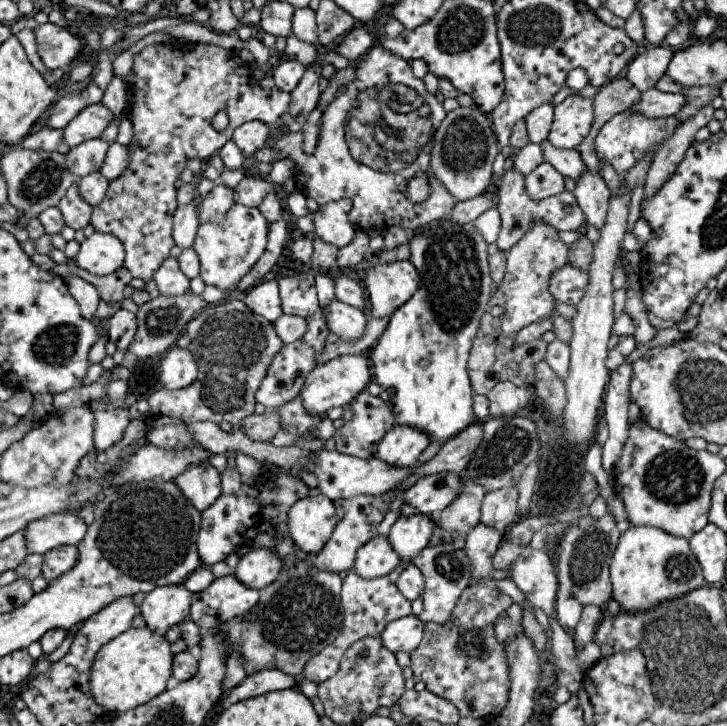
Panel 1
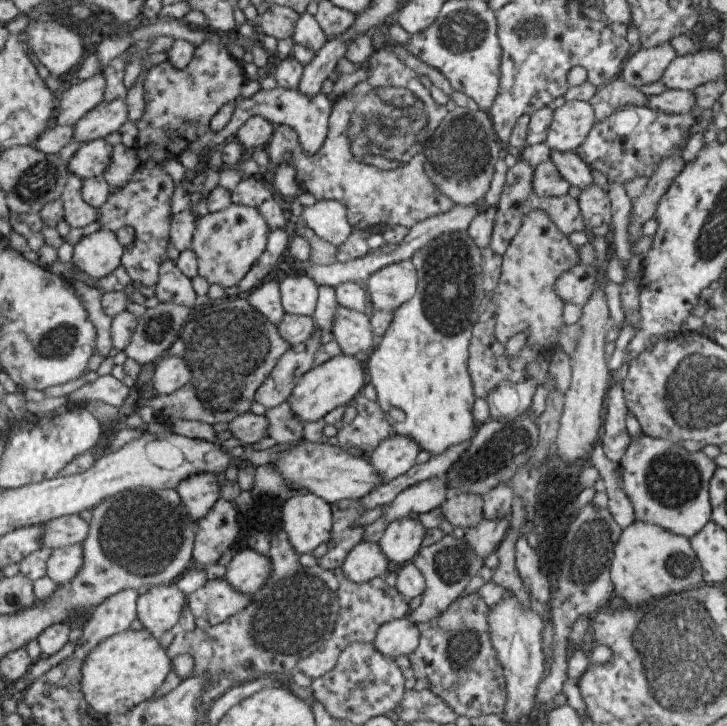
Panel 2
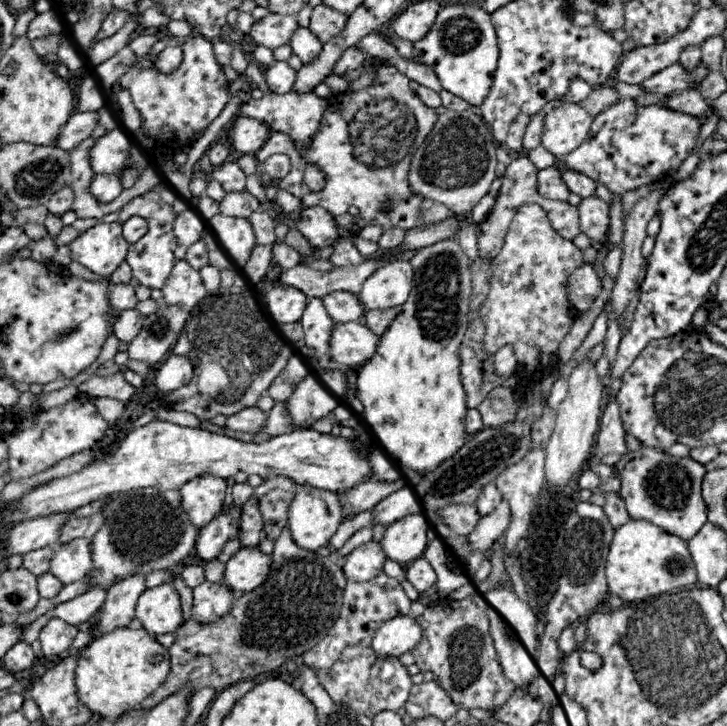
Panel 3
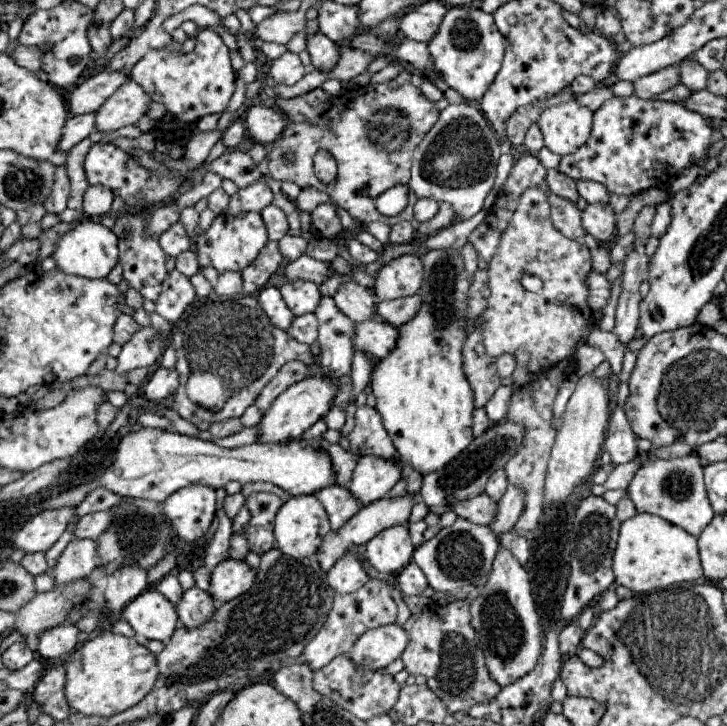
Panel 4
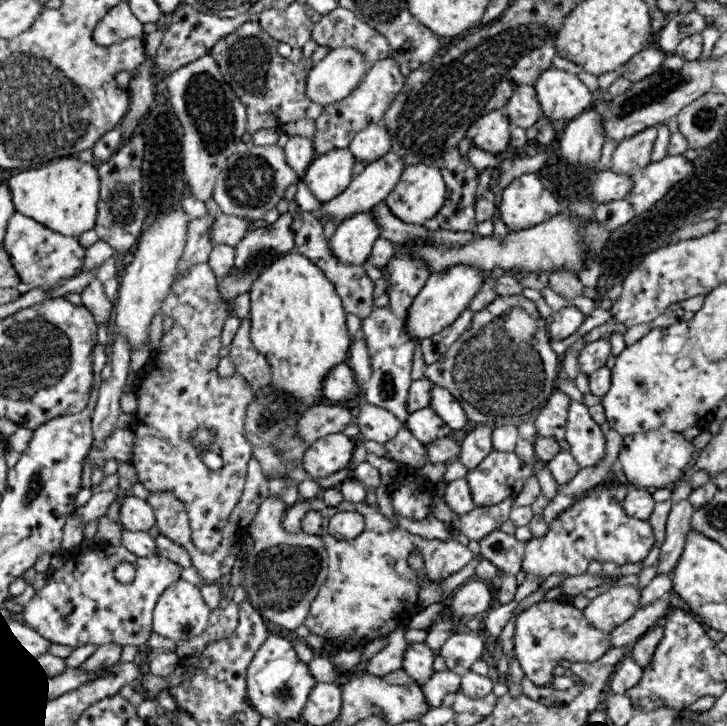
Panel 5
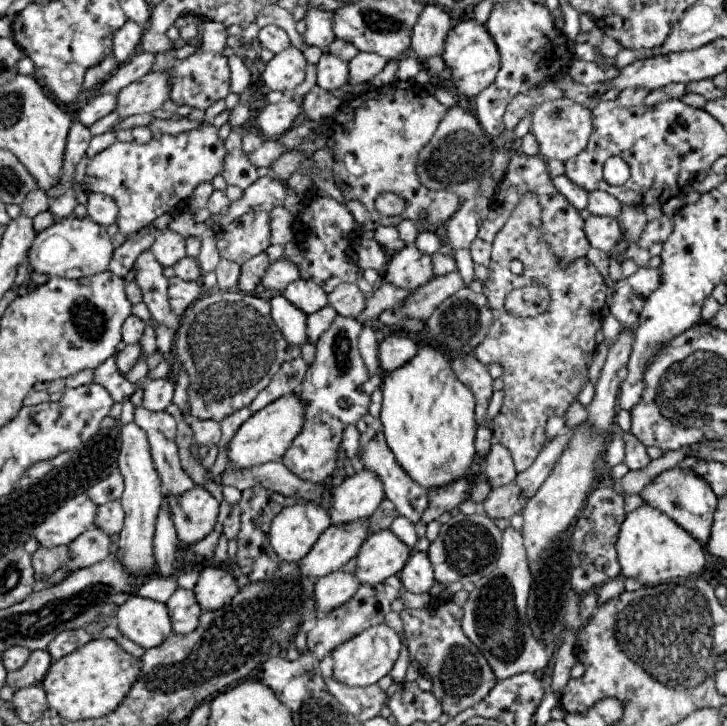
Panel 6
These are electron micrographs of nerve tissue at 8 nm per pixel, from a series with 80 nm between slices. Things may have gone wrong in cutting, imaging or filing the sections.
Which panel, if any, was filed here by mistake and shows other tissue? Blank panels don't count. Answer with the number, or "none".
none

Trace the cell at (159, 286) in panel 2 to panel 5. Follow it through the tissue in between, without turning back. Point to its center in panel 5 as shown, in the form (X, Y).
(551, 419)

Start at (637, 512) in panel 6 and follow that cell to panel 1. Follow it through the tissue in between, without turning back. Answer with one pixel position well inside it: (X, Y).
(648, 566)

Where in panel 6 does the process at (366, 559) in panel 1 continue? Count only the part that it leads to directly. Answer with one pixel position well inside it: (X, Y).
(334, 590)

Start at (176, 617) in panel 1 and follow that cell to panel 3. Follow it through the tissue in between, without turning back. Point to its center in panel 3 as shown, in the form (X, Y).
(158, 608)

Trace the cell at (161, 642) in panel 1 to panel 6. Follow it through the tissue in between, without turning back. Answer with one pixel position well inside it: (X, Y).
(95, 678)

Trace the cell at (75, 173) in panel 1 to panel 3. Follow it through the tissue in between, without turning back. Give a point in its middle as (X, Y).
(109, 154)

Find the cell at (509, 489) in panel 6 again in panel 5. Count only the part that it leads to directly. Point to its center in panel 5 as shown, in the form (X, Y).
(230, 228)

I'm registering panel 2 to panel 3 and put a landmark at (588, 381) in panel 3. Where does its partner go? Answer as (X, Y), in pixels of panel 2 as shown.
(593, 377)

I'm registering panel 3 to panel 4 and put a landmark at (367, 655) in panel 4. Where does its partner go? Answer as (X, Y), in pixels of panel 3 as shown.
(375, 650)

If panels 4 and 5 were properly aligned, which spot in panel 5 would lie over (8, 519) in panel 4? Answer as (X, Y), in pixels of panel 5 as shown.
(708, 183)

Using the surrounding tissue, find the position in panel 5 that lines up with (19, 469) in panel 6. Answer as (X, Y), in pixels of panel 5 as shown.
(700, 234)

